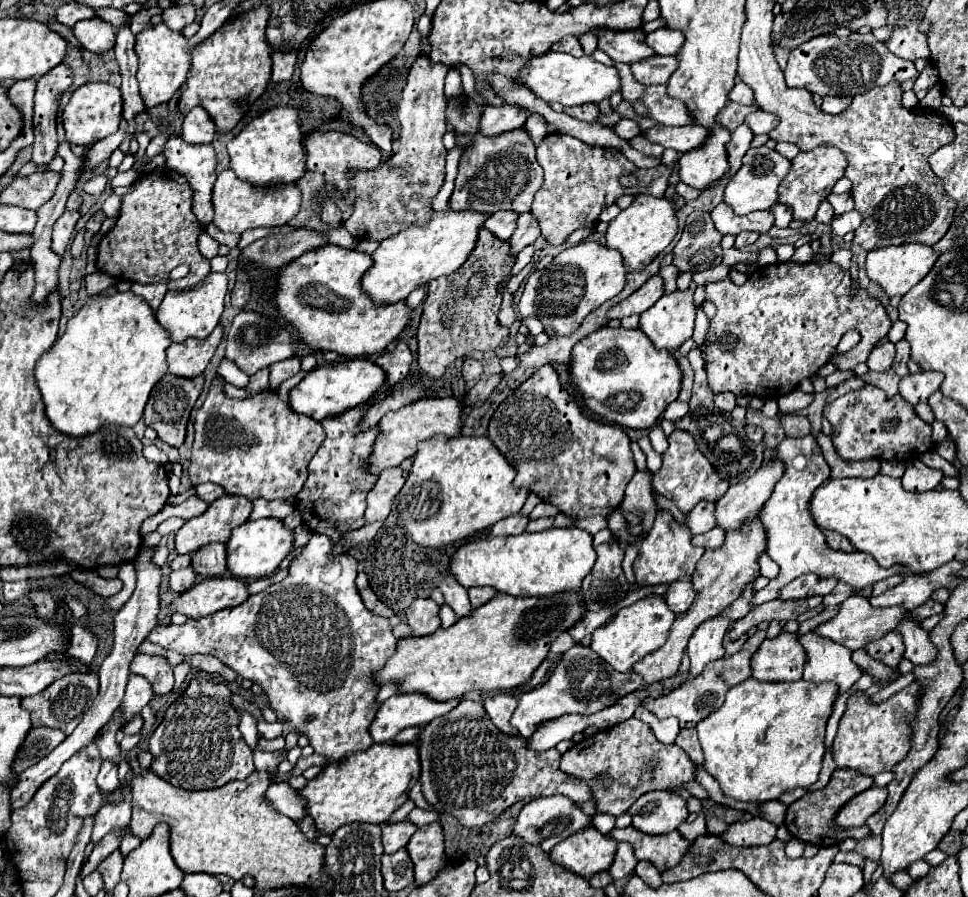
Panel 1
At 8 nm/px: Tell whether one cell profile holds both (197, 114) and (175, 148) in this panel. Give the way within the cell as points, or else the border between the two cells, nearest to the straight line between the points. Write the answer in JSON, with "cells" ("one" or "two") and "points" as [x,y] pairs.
{"cells":"two","points":[[179,136],[182,137],[182,139],[186,141],[186,143],[196,145],[212,144]]}

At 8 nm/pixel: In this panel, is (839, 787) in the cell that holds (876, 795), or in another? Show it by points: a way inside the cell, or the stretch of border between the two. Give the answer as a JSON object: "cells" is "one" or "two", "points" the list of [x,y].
{"cells":"two","points":[[866,824],[861,827],[841,828],[835,824],[834,817],[852,797],[873,786]]}

